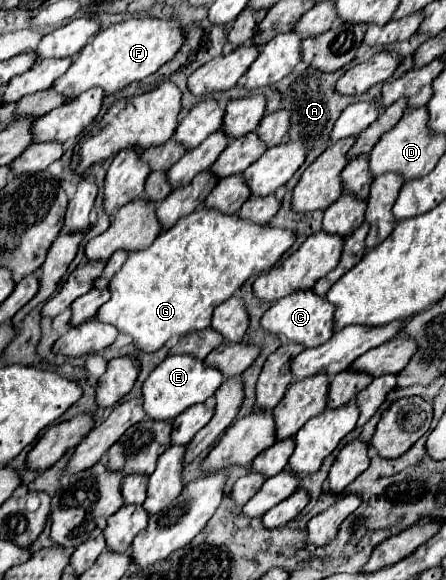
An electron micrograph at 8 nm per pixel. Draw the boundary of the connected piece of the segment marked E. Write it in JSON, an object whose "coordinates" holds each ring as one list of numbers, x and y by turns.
{"coordinates":[[170,355,144,381,142,397,144,397,146,415,148,419,174,419,190,405,204,403,208,397,216,393,216,389,222,383,224,383,224,375,218,369,208,367,204,361,192,355]]}

